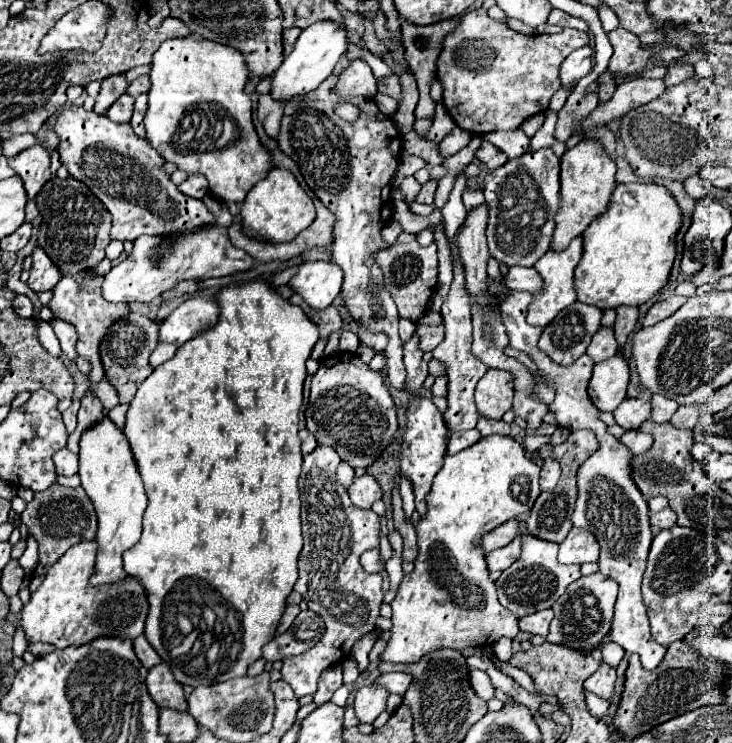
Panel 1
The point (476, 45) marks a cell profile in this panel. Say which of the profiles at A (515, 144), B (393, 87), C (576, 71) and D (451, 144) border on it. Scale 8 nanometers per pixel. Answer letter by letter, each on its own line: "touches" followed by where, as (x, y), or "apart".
A: touches (501, 129)
B: apart
C: touches (564, 61)
D: touches (463, 128)

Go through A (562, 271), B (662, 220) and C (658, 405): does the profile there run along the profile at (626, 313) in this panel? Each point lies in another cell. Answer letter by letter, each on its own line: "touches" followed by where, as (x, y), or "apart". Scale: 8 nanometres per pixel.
A: apart
B: touches (627, 305)
C: apart

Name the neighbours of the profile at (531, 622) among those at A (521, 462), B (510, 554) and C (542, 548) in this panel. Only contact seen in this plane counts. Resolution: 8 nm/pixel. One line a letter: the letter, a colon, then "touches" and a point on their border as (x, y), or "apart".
A: touches (517, 625)
B: apart
C: touches (535, 612)

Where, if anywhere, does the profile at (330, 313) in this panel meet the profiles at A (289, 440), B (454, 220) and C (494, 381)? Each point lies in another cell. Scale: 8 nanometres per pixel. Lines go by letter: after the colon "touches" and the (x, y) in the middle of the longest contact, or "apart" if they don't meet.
A: touches (317, 335)
B: apart
C: apart

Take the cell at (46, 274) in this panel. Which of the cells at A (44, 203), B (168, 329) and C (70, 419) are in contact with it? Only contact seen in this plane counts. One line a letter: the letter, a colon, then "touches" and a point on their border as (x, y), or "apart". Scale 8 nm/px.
A: touches (50, 259)
B: apart
C: apart

